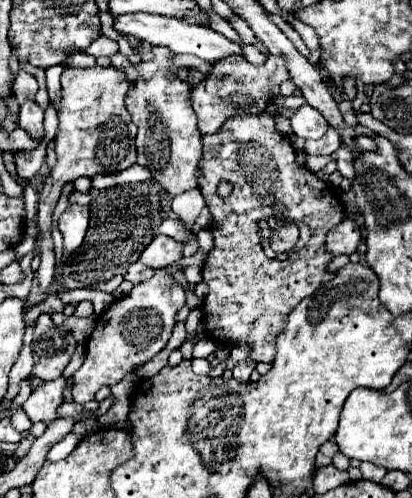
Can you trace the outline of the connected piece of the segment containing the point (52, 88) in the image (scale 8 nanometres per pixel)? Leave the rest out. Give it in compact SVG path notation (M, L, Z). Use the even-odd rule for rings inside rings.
M54 65L46 69L46 83L48 83L48 95L56 111L60 111L60 73L64 71L62 65Z

